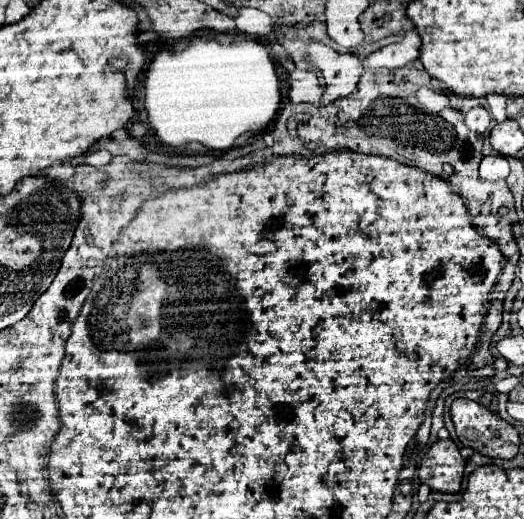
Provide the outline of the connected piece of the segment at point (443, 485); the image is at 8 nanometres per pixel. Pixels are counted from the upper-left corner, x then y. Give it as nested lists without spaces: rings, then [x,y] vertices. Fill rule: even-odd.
[[[452,438],[436,440],[422,458],[418,478],[426,486],[430,486],[430,490],[458,492],[464,474],[464,464],[466,462],[462,460],[460,450]]]

